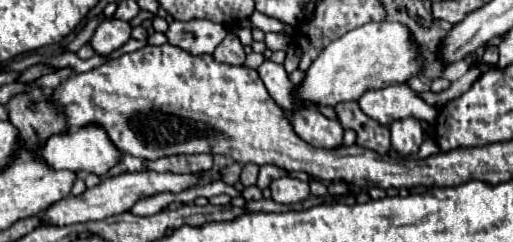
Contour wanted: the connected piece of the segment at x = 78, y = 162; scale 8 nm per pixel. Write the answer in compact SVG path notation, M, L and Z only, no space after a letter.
M86 125L82 129L70 129L66 135L54 135L46 141L40 151L52 169L70 169L70 171L88 171L96 175L104 175L112 165L122 159L122 153L112 145L108 135L98 125Z

